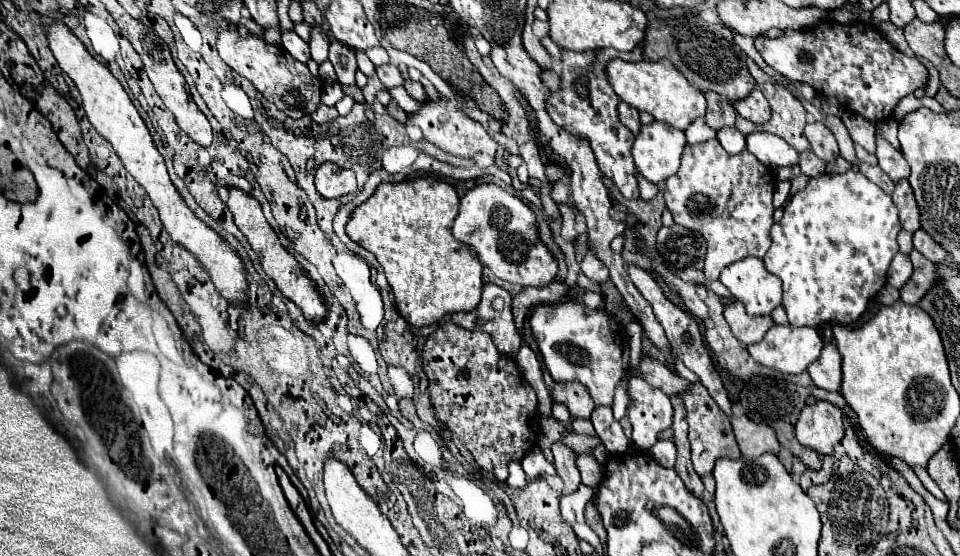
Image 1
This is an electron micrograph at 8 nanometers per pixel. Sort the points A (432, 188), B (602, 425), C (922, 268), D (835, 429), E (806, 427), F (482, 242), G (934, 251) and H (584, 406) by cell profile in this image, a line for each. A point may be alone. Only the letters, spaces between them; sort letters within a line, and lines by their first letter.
A
B
C
D E
F
G
H

